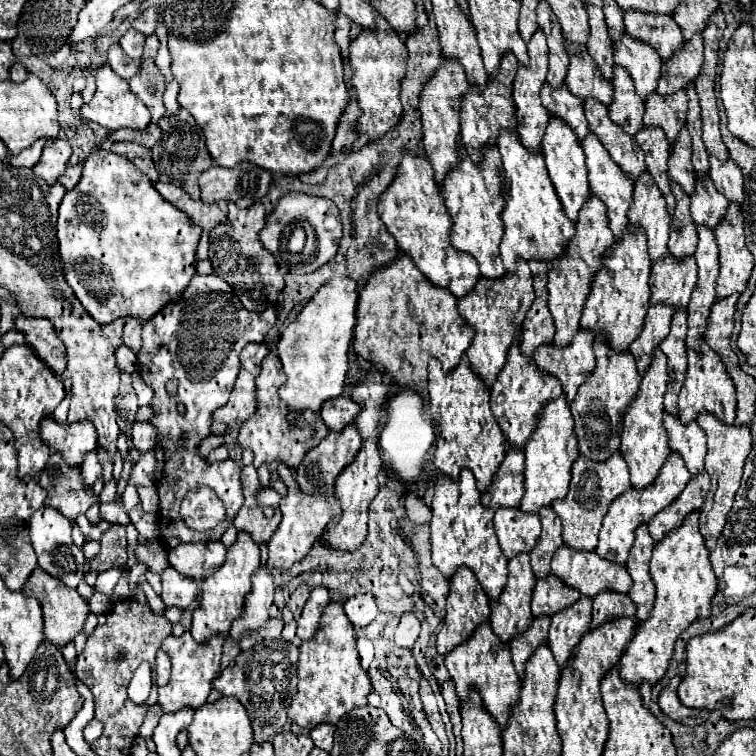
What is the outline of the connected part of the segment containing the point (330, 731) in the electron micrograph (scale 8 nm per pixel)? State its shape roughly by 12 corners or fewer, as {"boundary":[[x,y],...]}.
{"boundary":[[318,725],[310,731],[316,747],[332,751],[334,725]]}

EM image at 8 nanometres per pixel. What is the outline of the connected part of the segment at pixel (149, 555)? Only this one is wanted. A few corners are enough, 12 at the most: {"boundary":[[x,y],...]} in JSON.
{"boundary":[[156,539],[136,547],[136,563],[152,573],[168,567],[168,553]]}

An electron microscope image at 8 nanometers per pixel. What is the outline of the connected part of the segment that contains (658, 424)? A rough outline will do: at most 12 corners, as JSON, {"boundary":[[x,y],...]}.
{"boundary":[[656,349],[624,415],[620,453],[634,489],[666,457],[666,355]]}

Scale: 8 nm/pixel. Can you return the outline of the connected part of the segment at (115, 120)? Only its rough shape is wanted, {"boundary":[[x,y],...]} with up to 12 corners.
{"boundary":[[108,65],[84,119],[110,131],[150,125],[144,103]]}

